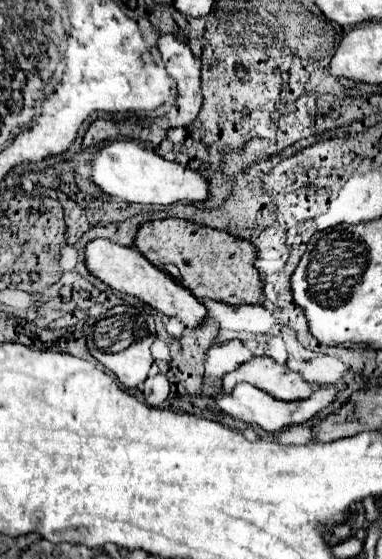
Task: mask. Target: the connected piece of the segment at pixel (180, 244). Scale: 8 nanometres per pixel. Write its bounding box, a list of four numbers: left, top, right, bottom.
[135,218,263,306]

